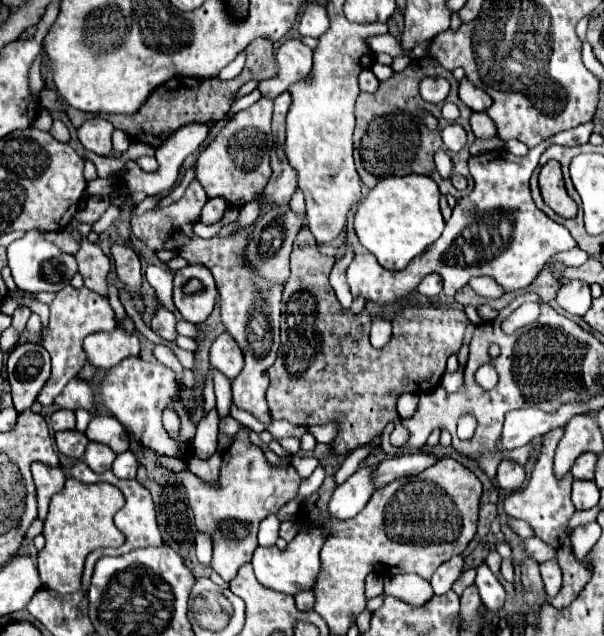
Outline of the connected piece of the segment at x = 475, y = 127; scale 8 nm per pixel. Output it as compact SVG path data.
M472 113L470 127L478 139L490 139L496 135L496 127L492 125L492 119L488 119L486 113Z

